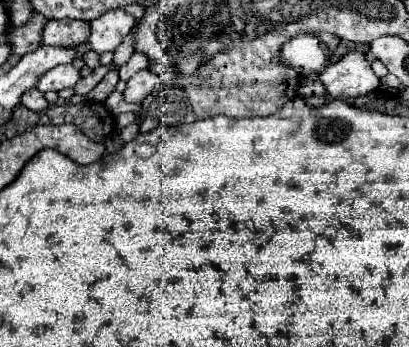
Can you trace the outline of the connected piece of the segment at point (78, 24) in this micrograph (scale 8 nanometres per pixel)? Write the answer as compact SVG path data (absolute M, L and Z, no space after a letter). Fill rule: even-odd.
M49 20L43 30L43 44L77 46L89 40L89 24L81 20Z

